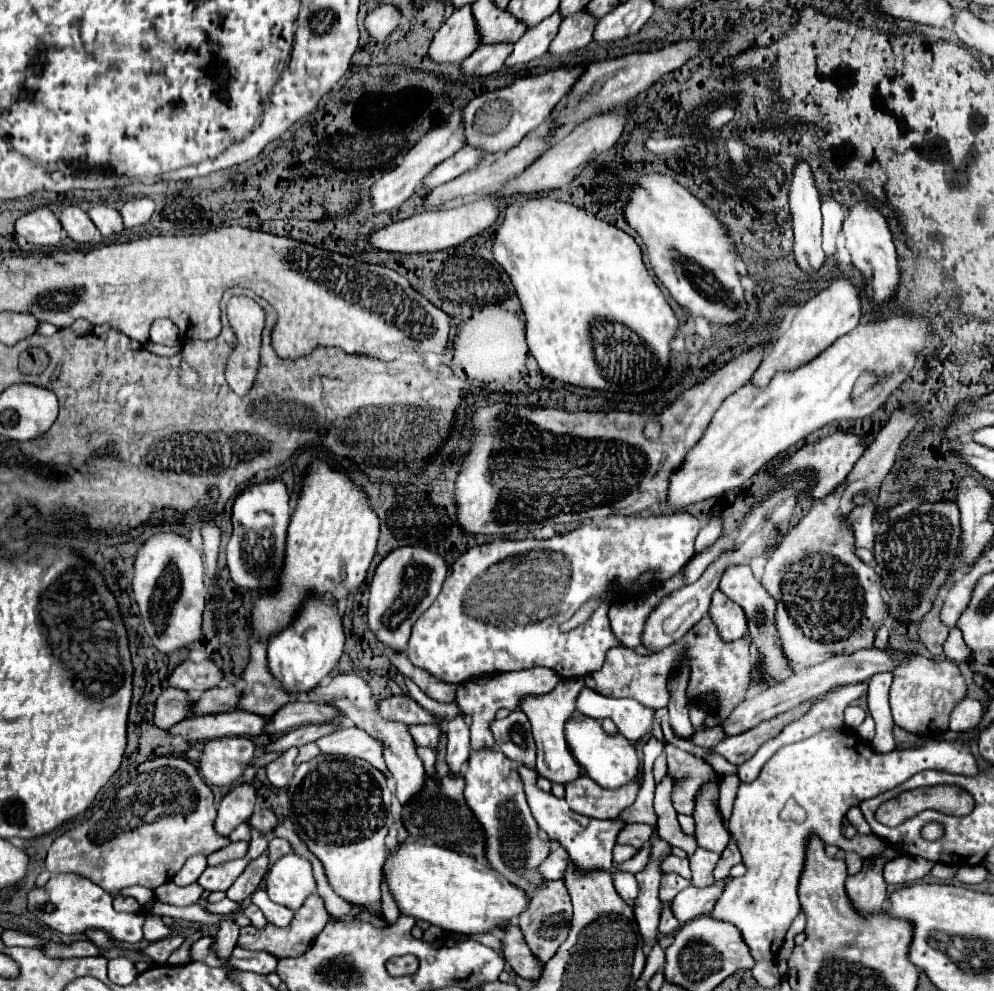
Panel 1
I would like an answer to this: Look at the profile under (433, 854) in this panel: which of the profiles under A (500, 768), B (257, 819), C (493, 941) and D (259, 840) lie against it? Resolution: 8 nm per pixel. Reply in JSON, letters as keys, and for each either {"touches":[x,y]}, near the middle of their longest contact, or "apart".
{"A":{"touches":[508,879]},"B":"apart","C":{"touches":[485,932]},"D":"apart"}

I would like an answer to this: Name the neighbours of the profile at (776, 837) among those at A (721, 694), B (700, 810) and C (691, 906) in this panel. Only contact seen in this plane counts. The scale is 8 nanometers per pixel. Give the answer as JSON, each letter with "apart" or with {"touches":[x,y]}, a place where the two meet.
{"A":"apart","B":{"touches":[728,831]},"C":{"touches":[720,895]}}

